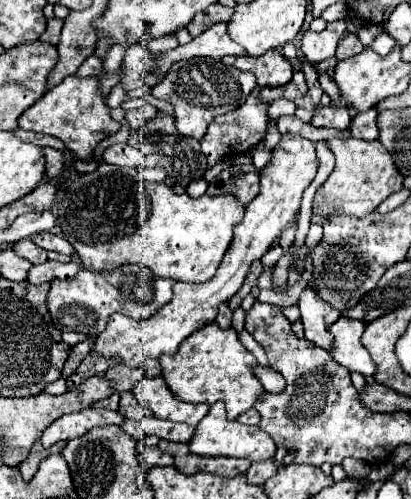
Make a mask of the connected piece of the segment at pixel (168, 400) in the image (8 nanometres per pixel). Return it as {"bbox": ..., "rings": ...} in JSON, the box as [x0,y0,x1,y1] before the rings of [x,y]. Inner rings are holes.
{"bbox":[133,377,209,425],"rings":[[[143,377],[135,389],[133,395],[139,399],[139,403],[145,403],[153,409],[155,417],[171,419],[179,423],[197,425],[209,411],[209,405],[205,403],[183,403],[181,399],[175,399],[171,391],[167,391],[167,383],[163,383],[163,377]]]}

